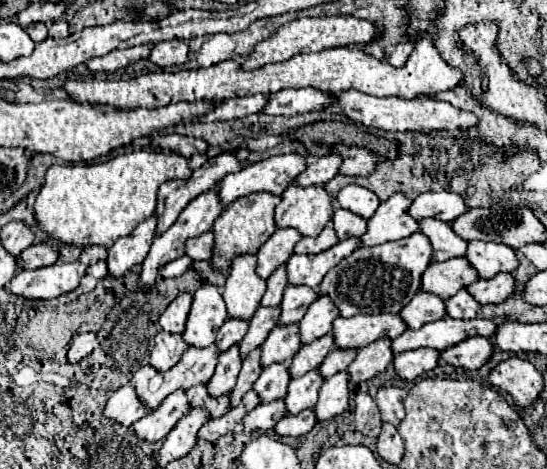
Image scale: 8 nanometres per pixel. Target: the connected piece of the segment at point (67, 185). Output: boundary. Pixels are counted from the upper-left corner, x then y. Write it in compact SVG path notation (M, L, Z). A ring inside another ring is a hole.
M133 151L93 165L53 165L45 173L45 183L35 201L35 217L43 231L61 243L111 247L119 237L129 235L141 221L151 217L157 207L161 183L171 179L189 179L193 169L183 155L173 151Z

